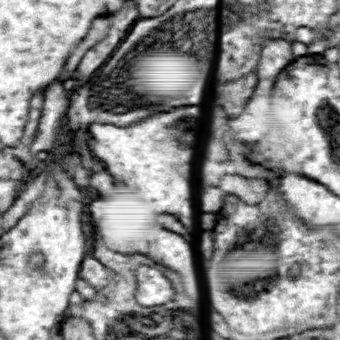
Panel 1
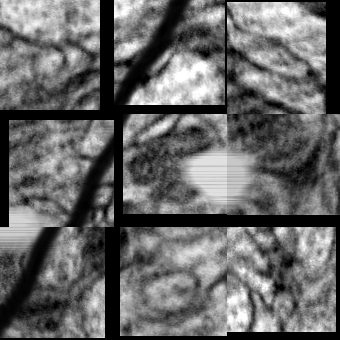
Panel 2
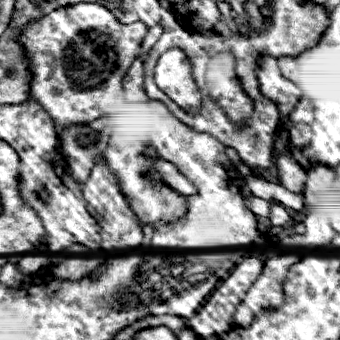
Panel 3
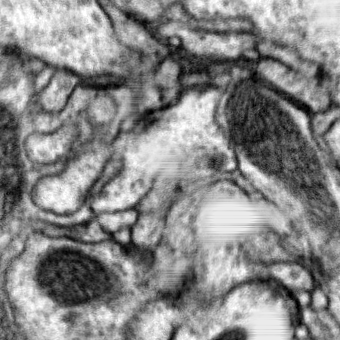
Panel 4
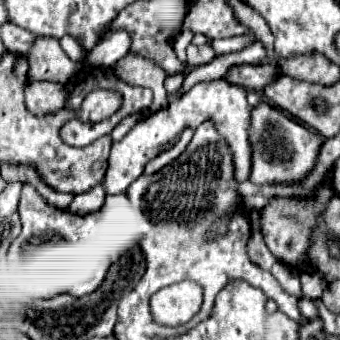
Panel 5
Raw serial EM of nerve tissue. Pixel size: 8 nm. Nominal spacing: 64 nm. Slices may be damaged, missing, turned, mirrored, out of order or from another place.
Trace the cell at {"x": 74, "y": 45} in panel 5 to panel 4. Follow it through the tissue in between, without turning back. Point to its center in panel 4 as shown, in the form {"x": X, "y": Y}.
{"x": 53, "y": 98}

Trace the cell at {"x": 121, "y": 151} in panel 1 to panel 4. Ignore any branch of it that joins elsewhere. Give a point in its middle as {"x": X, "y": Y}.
{"x": 188, "y": 132}

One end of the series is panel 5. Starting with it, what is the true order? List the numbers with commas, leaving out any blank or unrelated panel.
5, 2, 3, 4, 1

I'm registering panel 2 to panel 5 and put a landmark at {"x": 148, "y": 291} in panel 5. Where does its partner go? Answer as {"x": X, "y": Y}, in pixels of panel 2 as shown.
{"x": 131, "y": 279}

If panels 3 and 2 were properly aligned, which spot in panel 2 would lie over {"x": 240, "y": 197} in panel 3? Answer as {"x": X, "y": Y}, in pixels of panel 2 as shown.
{"x": 159, "y": 72}

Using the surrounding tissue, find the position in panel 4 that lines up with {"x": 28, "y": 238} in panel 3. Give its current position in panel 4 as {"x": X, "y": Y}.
{"x": 257, "y": 296}

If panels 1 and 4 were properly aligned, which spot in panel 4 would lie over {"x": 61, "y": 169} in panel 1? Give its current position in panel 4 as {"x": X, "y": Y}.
{"x": 161, "y": 60}

